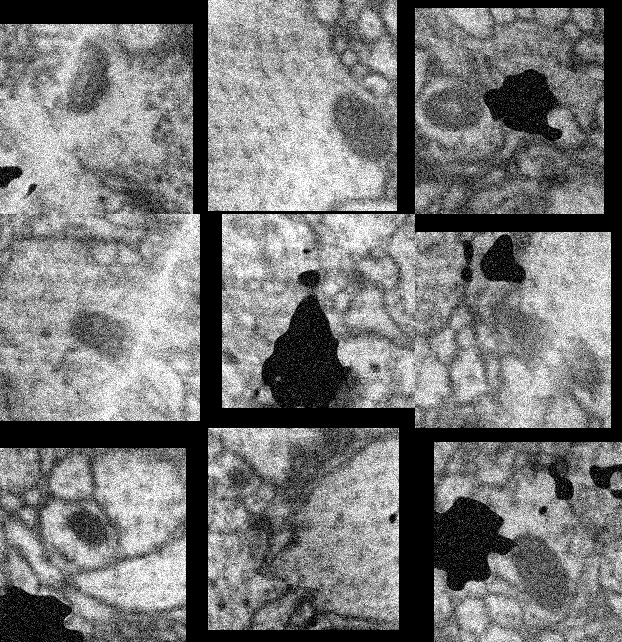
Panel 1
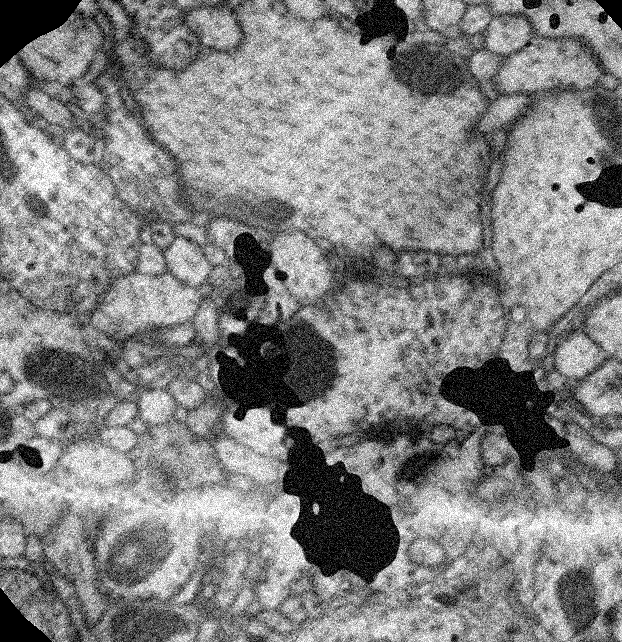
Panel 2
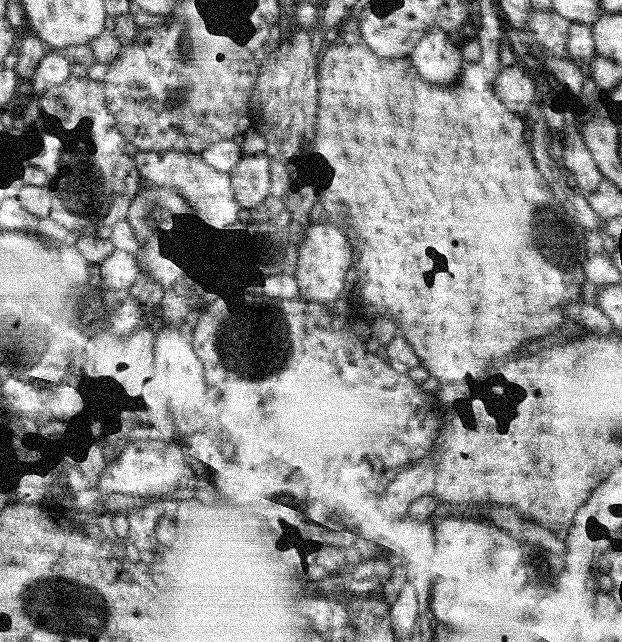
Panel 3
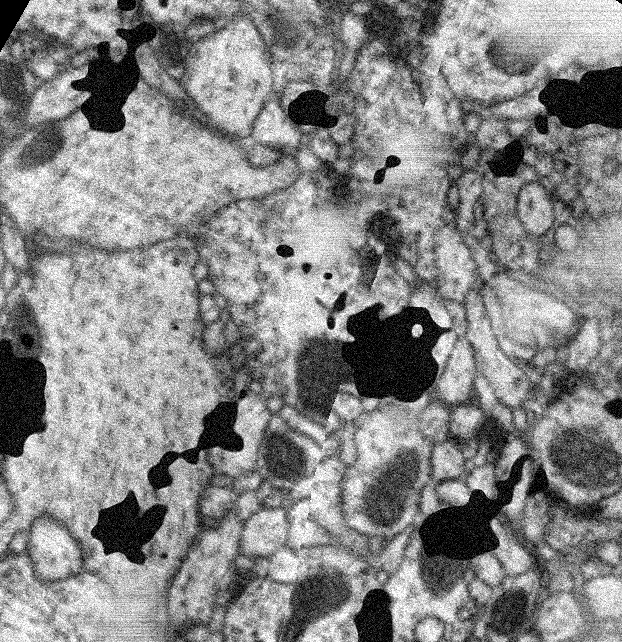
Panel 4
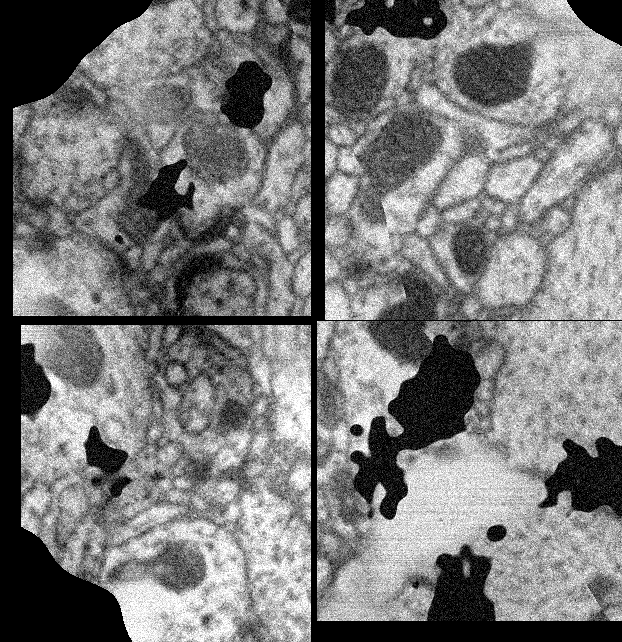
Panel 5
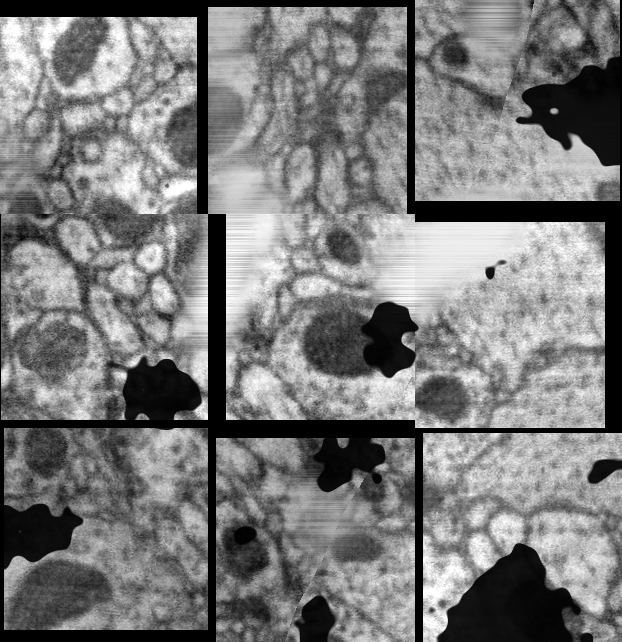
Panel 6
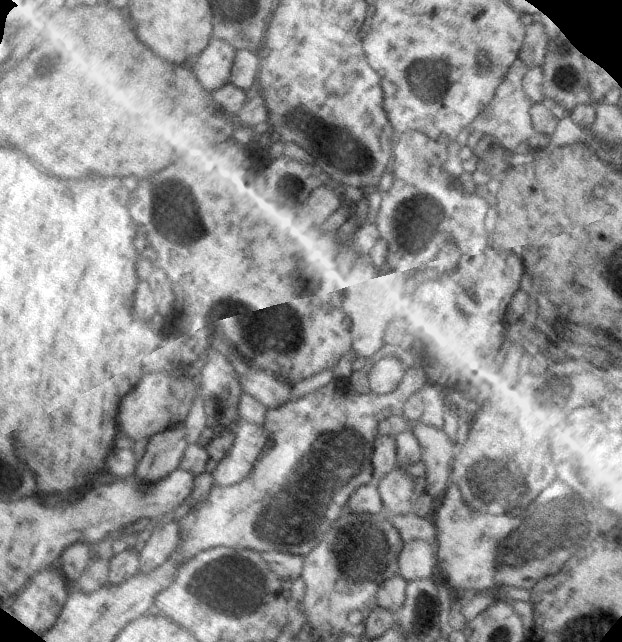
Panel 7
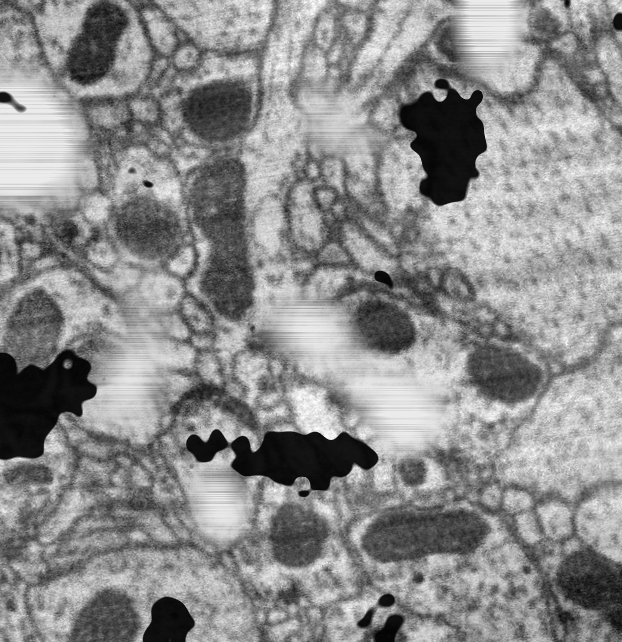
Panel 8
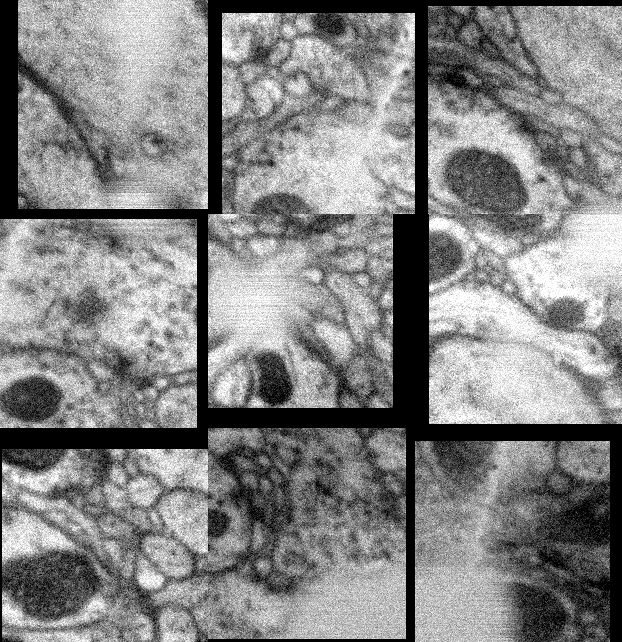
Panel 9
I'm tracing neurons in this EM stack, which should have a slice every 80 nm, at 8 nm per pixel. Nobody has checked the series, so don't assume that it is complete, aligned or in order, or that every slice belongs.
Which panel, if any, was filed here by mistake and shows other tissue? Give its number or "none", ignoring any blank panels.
9

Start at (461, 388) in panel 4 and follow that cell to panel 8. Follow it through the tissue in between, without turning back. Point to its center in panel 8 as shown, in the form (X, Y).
(252, 366)

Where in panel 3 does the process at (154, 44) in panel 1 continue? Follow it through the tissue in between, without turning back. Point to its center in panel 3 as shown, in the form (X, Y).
(325, 255)

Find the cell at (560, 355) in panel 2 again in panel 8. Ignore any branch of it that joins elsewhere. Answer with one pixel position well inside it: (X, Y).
(557, 517)

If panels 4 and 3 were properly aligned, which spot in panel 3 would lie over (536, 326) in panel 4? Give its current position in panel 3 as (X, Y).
(145, 460)

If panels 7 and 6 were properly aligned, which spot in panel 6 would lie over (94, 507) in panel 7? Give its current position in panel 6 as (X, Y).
(361, 108)

